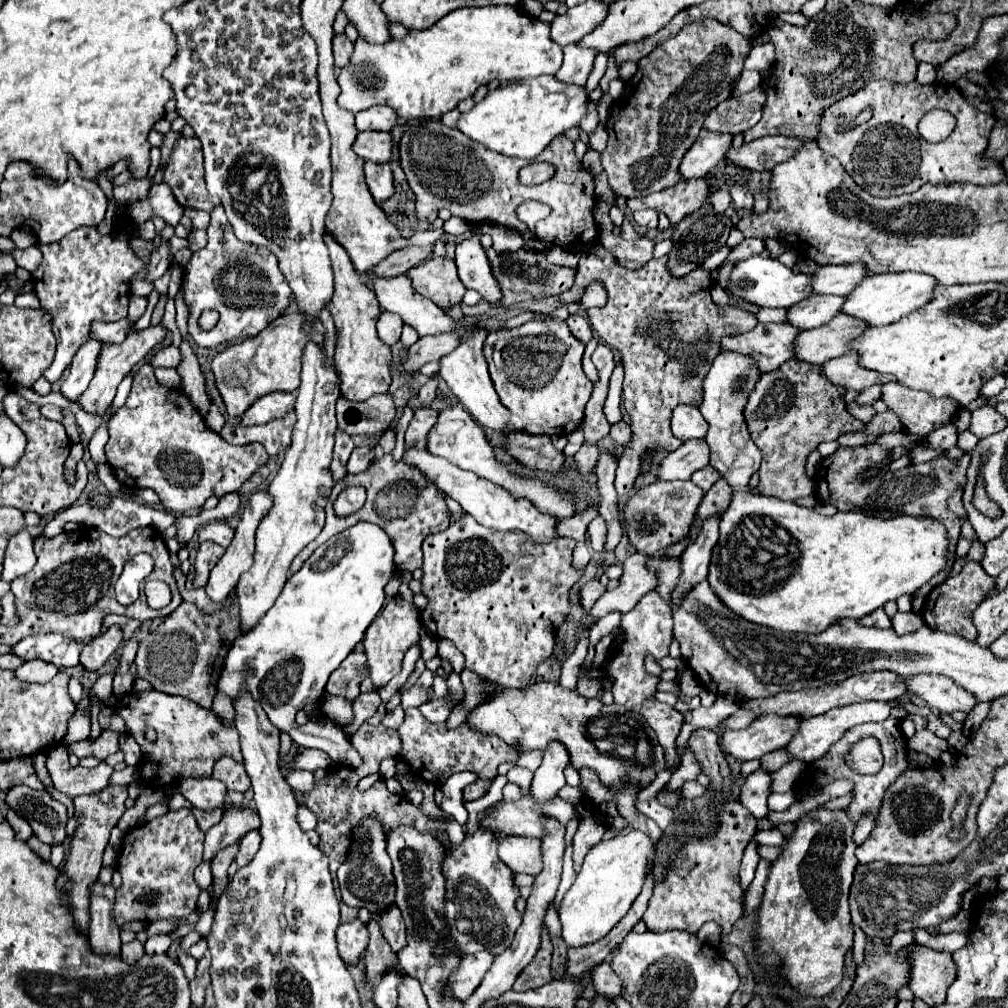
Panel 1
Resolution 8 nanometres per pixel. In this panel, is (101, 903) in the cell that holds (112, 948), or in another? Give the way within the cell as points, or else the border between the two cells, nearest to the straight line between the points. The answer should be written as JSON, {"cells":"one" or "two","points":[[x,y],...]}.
{"cells":"one","points":[[105,926]]}

